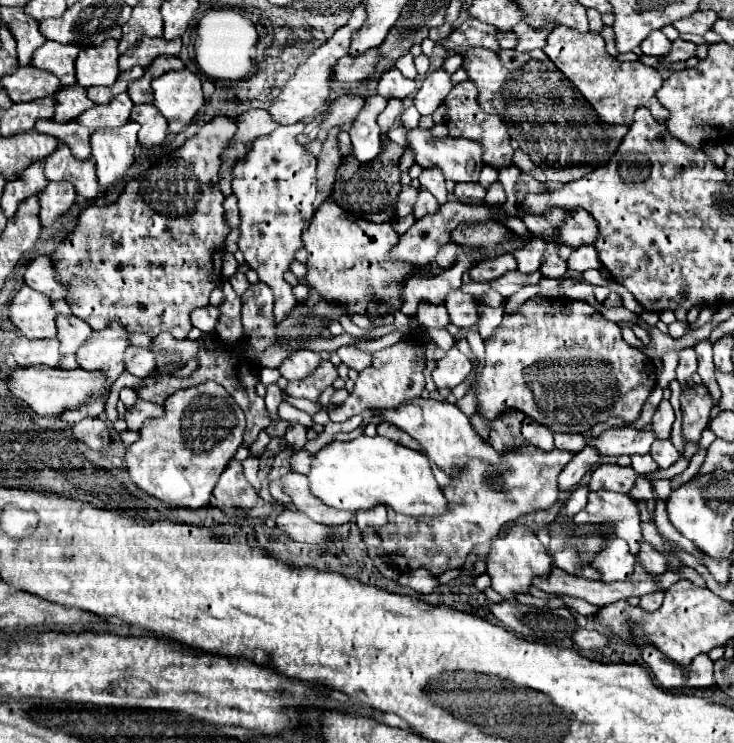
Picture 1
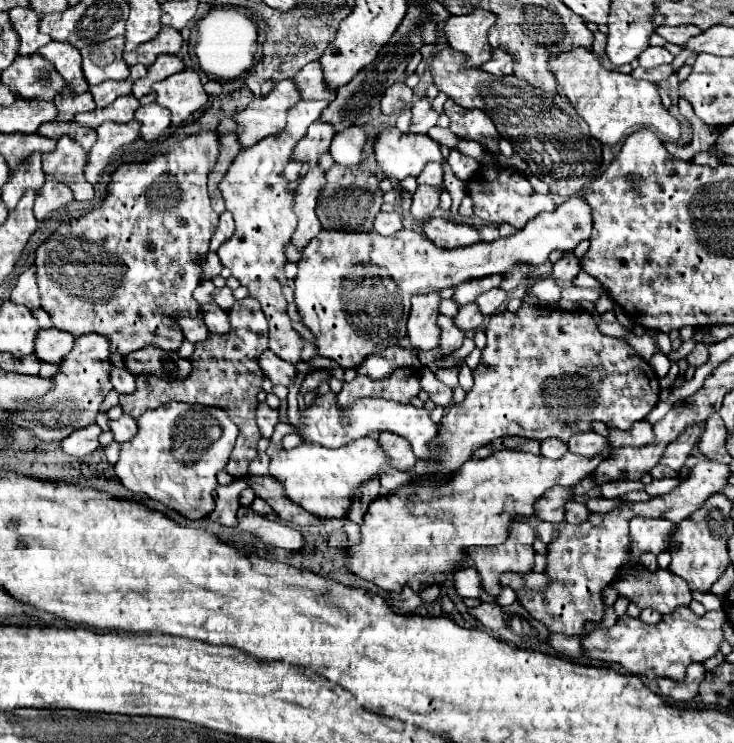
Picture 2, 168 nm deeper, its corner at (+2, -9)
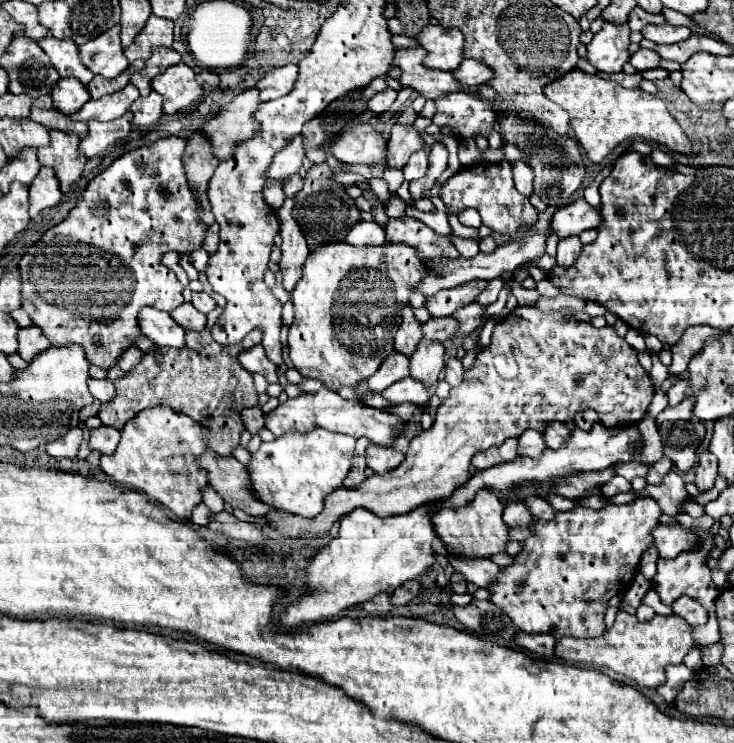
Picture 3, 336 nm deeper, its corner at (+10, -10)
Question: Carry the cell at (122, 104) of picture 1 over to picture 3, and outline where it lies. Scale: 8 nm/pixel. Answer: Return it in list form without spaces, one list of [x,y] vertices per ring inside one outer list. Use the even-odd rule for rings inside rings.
[[[128,84],[124,86],[120,92],[114,92],[114,94],[108,94],[104,98],[98,98],[98,100],[88,100],[76,114],[72,114],[72,118],[76,120],[84,120],[88,122],[90,118],[96,118],[96,120],[114,120],[114,118],[120,118],[126,114],[126,110],[130,108],[130,104],[138,98],[138,90],[134,84]]]

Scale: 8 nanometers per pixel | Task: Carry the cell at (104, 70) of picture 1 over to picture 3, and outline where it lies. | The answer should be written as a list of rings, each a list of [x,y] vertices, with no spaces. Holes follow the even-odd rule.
[[[120,24],[112,26],[92,42],[80,46],[80,58],[94,74],[116,78],[130,66],[128,58],[122,52],[118,34],[120,34]]]

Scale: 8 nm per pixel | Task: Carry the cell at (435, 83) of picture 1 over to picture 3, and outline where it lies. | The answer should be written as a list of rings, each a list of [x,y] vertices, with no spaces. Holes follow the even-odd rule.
[[[394,124],[390,140],[388,140],[388,160],[386,160],[386,164],[390,168],[404,168],[410,154],[420,150],[422,146],[424,146],[424,140],[416,132],[416,128],[406,128],[406,126]]]

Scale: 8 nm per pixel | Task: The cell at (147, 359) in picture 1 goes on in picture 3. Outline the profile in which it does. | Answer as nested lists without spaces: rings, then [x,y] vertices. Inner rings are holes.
[[[88,380],[88,390],[90,394],[100,400],[100,402],[108,402],[114,398],[116,390],[112,390],[112,382],[110,380]]]

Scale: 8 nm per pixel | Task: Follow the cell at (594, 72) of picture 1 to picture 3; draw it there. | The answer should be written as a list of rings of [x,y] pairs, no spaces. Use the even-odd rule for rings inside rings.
[[[576,68],[572,70],[572,74],[566,74],[564,78],[554,80],[550,86],[546,86],[544,94],[570,114],[574,138],[594,164],[602,162],[618,144],[632,138],[656,142],[680,154],[692,152],[690,140],[686,138],[678,122],[670,116],[666,104],[658,96],[642,92],[640,88],[628,90],[612,80],[602,80]]]

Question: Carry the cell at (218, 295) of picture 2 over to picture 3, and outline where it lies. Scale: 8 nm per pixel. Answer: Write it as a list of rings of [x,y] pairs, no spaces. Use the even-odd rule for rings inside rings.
[[[206,292],[192,294],[192,304],[194,304],[202,314],[208,314],[210,310],[214,310],[214,308],[216,308],[216,302],[214,302]]]

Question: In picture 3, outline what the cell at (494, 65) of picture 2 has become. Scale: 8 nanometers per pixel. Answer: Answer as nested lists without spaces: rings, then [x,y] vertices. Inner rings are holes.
[[[462,60],[458,70],[452,74],[458,80],[458,84],[462,84],[466,88],[480,86],[480,84],[488,82],[488,78],[492,78],[492,70],[488,70],[488,66],[484,66],[482,62],[476,62],[476,60]]]

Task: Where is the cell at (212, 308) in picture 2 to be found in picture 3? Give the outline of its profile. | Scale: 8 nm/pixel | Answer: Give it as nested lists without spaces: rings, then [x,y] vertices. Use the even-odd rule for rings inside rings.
[[[184,302],[180,304],[176,310],[170,312],[170,316],[180,324],[184,326],[186,330],[202,330],[202,326],[206,324],[206,316],[200,314],[192,304]]]

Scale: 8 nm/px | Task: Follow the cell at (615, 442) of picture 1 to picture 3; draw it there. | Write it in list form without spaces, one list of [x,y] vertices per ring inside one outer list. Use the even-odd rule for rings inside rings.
[[[548,422],[542,434],[548,448],[558,448],[570,436],[570,428],[566,428],[562,422]]]

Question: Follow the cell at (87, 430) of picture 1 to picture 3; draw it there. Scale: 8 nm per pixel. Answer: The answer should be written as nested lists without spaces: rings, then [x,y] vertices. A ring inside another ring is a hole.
[[[72,428],[62,438],[46,444],[46,452],[48,456],[54,456],[54,458],[76,458],[80,442],[82,442],[82,430]]]

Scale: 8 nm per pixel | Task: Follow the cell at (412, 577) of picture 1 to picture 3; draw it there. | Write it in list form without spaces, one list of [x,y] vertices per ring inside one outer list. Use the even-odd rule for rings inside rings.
[[[376,594],[372,600],[358,604],[358,608],[362,608],[368,614],[380,614],[380,616],[388,616],[392,610],[390,604],[390,596],[388,594]]]

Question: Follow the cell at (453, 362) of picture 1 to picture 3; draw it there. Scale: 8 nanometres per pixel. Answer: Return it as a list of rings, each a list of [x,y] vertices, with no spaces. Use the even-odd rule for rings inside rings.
[[[404,378],[392,386],[388,386],[382,392],[382,398],[386,398],[390,404],[404,404],[404,402],[412,402],[412,404],[424,404],[430,398],[430,392],[426,386],[420,386],[420,382],[414,382],[414,378]]]

